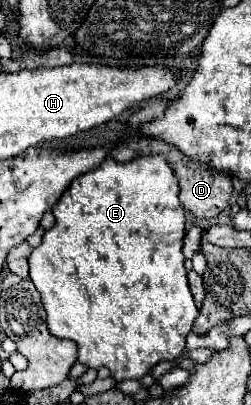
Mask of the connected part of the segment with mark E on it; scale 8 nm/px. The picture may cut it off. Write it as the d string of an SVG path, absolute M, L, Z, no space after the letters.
M139 156L139 158L133 158L127 164L119 164L111 158L107 158L107 160L103 160L103 164L99 168L75 178L71 182L71 186L63 192L63 196L59 198L59 202L53 208L55 226L45 232L41 246L37 246L29 256L29 276L35 284L35 288L41 294L43 308L47 312L49 332L57 338L73 340L79 346L77 360L83 366L87 366L87 368L101 368L101 366L109 368L111 378L115 380L115 384L119 384L123 380L129 380L129 378L143 378L161 360L175 360L175 358L186 357L198 360L198 363L204 363L209 361L216 353L214 349L210 348L197 349L191 352L185 350L185 336L191 332L191 326L193 326L199 310L195 306L193 294L191 294L189 284L187 284L187 270L183 266L183 260L179 260L179 258L183 258L181 246L183 246L183 234L185 234L185 210L183 210L177 194L179 194L177 178L175 178L173 170L169 168L169 164L165 162L163 156Z

